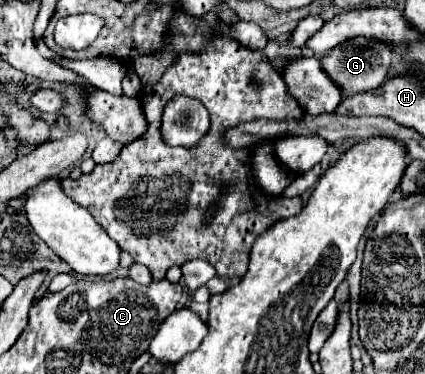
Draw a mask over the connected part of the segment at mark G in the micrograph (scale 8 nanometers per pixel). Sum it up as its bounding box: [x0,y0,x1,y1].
[321,38,391,96]

